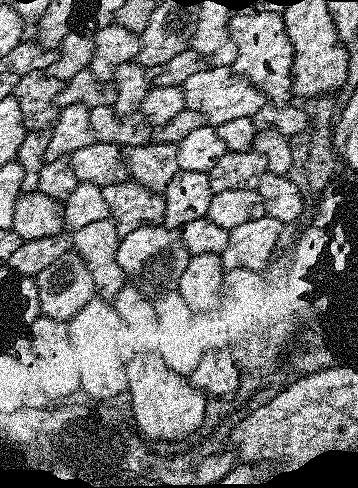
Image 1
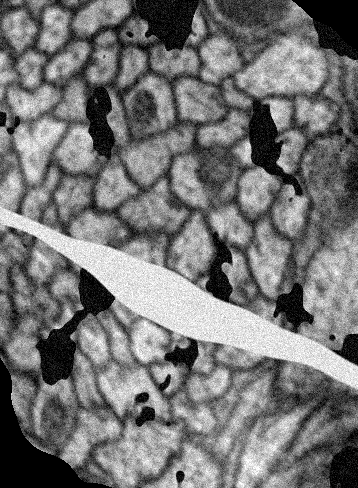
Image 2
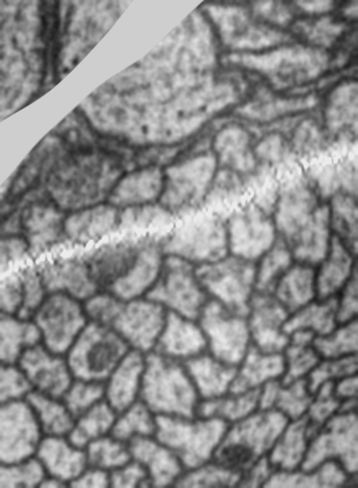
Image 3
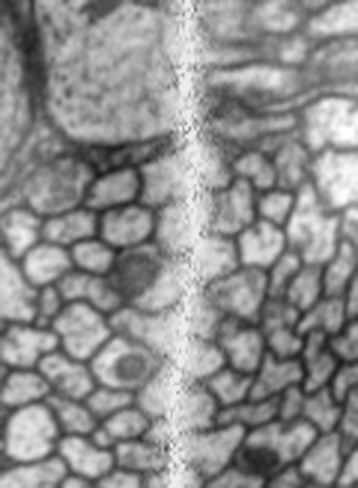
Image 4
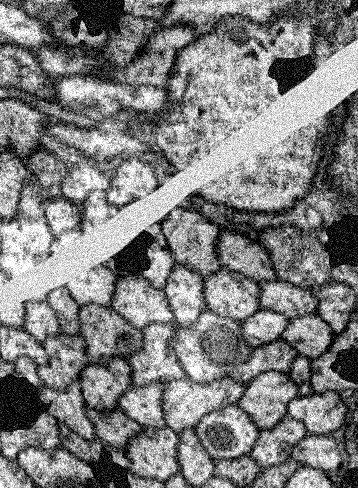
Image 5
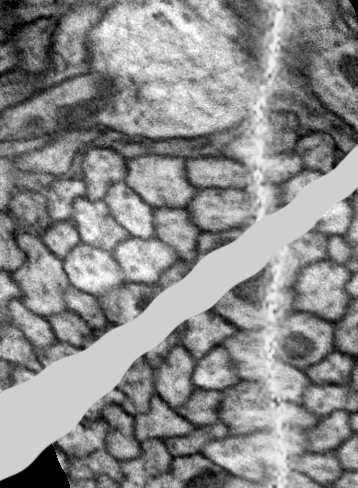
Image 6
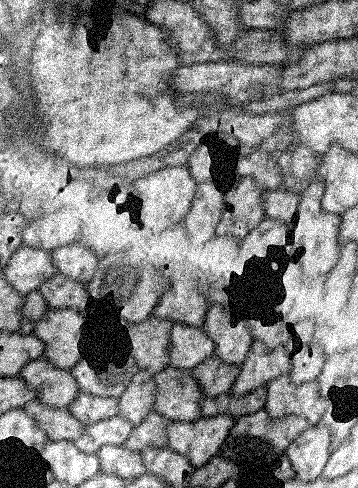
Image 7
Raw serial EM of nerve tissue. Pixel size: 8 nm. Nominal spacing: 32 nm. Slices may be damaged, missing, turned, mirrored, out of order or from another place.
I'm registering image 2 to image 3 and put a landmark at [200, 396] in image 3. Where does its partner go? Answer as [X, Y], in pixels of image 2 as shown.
[64, 172]

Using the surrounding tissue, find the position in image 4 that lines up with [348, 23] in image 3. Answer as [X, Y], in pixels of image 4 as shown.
[322, 38]

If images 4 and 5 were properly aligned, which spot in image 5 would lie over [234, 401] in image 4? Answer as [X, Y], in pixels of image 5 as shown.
[106, 439]

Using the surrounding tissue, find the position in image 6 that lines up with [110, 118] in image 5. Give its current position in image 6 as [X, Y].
[52, 126]

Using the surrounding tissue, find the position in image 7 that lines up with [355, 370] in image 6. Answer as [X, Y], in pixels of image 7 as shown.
[73, 418]

